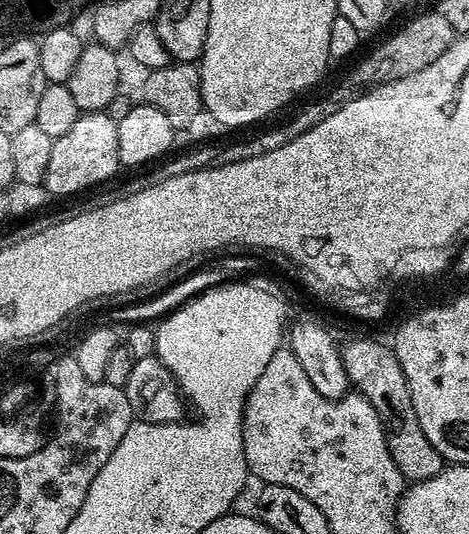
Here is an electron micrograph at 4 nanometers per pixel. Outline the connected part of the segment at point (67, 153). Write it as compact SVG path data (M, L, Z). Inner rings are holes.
M105 111L83 113L75 125L63 133L63 137L54 139L43 187L53 195L73 195L76 191L85 191L119 171L118 153L117 121L112 120Z

